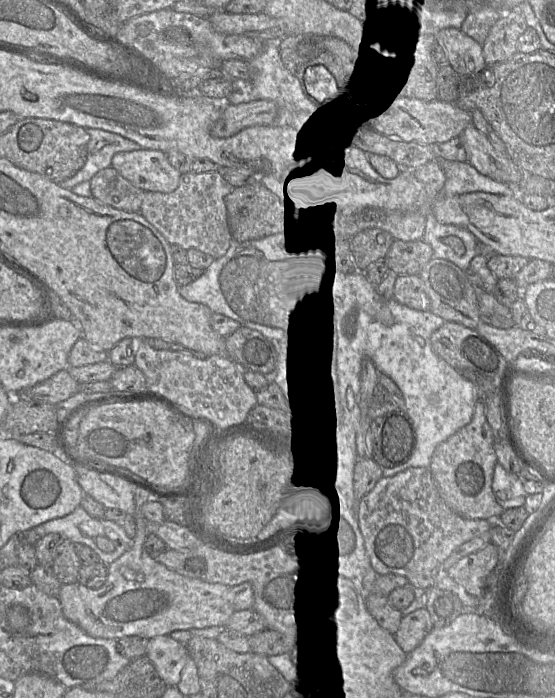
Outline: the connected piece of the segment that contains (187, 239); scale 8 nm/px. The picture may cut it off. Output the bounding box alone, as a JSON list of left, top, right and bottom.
[139,171,233,259]

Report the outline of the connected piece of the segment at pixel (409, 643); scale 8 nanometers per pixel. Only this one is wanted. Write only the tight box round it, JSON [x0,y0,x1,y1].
[394,608,433,654]

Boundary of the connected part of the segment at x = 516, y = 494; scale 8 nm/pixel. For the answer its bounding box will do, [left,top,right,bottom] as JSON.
[492,462,527,510]

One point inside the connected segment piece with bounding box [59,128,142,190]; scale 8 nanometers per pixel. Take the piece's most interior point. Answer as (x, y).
(103, 145)

